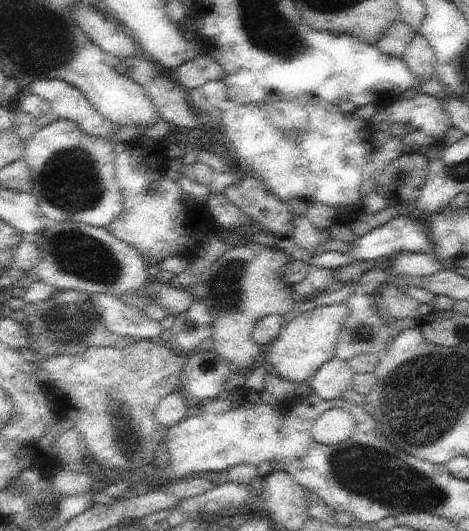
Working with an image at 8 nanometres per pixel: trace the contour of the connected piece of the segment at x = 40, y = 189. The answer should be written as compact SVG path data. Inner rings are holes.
M54 117L54 120L35 132L26 143L23 159L31 169L33 197L42 215L53 222L83 222L97 227L109 227L123 211L123 195L116 178L115 145L103 137L89 137L71 119Z

